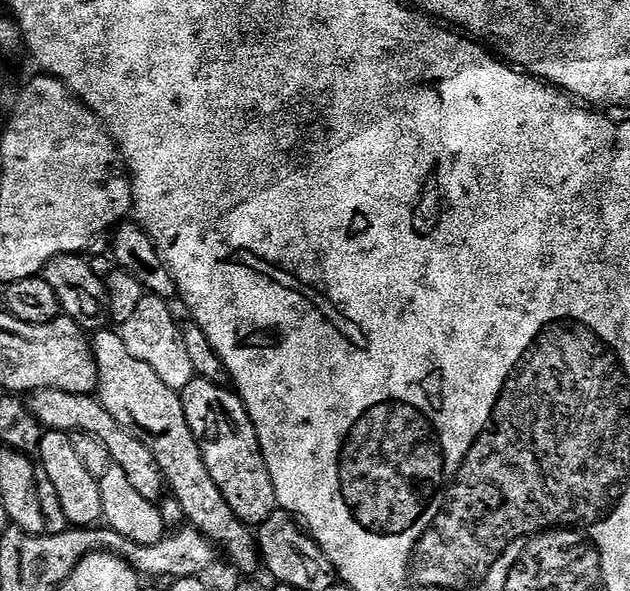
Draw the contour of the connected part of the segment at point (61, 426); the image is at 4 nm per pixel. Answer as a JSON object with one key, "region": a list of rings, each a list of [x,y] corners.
{"region":[[[42,389],[31,392],[30,406],[45,429],[69,433],[85,431],[98,437],[98,441],[102,441],[102,445],[106,445],[106,449],[110,449],[113,464],[120,467],[122,473],[126,473],[130,485],[142,497],[146,497],[146,501],[159,504],[165,498],[164,474],[158,465],[158,460],[154,458],[154,453],[150,453],[150,449],[146,449],[146,445],[137,435],[130,433],[122,425],[118,425],[118,421],[114,421],[114,417],[110,417],[110,413],[106,413],[106,409],[95,394],[79,395],[58,389]]]}

